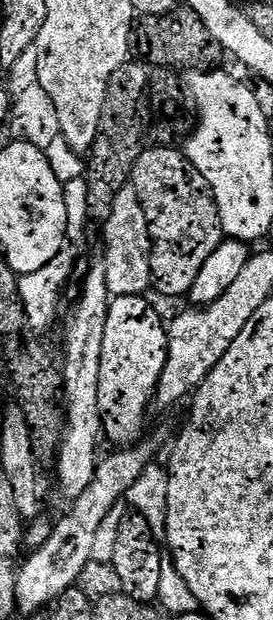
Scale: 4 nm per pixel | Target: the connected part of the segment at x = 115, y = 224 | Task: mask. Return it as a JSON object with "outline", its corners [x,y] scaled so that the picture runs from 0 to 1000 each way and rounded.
{"outline":[[[465,298],[436,305],[436,318],[421,318],[421,327],[407,331],[396,350],[377,355],[377,366],[385,366],[377,423],[403,477],[531,476],[560,453],[546,413],[560,390],[546,387],[546,365],[524,344],[524,331],[509,324],[509,311],[495,311],[487,300]]]}

